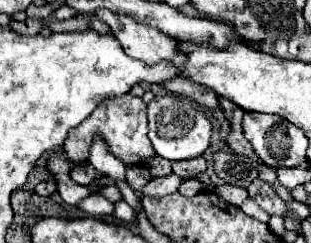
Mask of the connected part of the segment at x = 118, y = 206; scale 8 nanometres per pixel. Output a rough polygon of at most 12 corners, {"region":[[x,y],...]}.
{"region":[[125,200],[115,202],[115,216],[135,222],[135,210]]}

